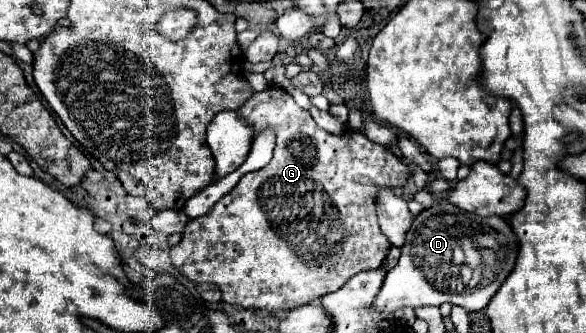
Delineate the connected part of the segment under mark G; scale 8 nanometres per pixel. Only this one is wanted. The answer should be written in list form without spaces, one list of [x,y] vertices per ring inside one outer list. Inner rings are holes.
[[[268,87],[266,91],[260,91],[260,93],[254,93],[248,101],[244,101],[244,105],[240,109],[236,109],[236,115],[248,123],[252,129],[254,129],[254,135],[258,135],[260,131],[264,129],[272,129],[276,133],[276,147],[274,147],[274,157],[272,161],[262,167],[260,171],[254,171],[254,173],[248,173],[248,175],[242,175],[242,179],[238,181],[238,185],[228,193],[224,195],[206,215],[202,217],[196,217],[196,219],[190,219],[184,233],[182,233],[182,241],[170,249],[170,261],[172,265],[182,273],[186,275],[188,279],[192,279],[194,283],[212,283],[216,285],[220,291],[222,291],[222,301],[226,303],[232,303],[232,305],[240,305],[244,309],[248,307],[256,307],[256,309],[264,309],[264,311],[276,311],[276,309],[294,309],[294,307],[300,307],[300,305],[306,305],[318,297],[322,297],[324,293],[330,293],[330,291],[336,291],[340,289],[352,275],[356,275],[358,271],[364,271],[364,269],[376,269],[382,265],[384,257],[388,255],[388,249],[390,249],[390,241],[382,235],[380,227],[378,227],[378,219],[376,219],[376,211],[374,211],[374,199],[376,199],[376,187],[380,185],[386,185],[386,187],[402,187],[406,183],[406,177],[410,175],[410,167],[404,159],[396,157],[390,149],[370,141],[366,135],[362,133],[344,133],[344,135],[332,135],[332,133],[326,133],[324,129],[320,129],[316,125],[316,121],[312,119],[312,115],[298,107],[292,99],[292,95],[284,89],[278,89],[278,87]]]

